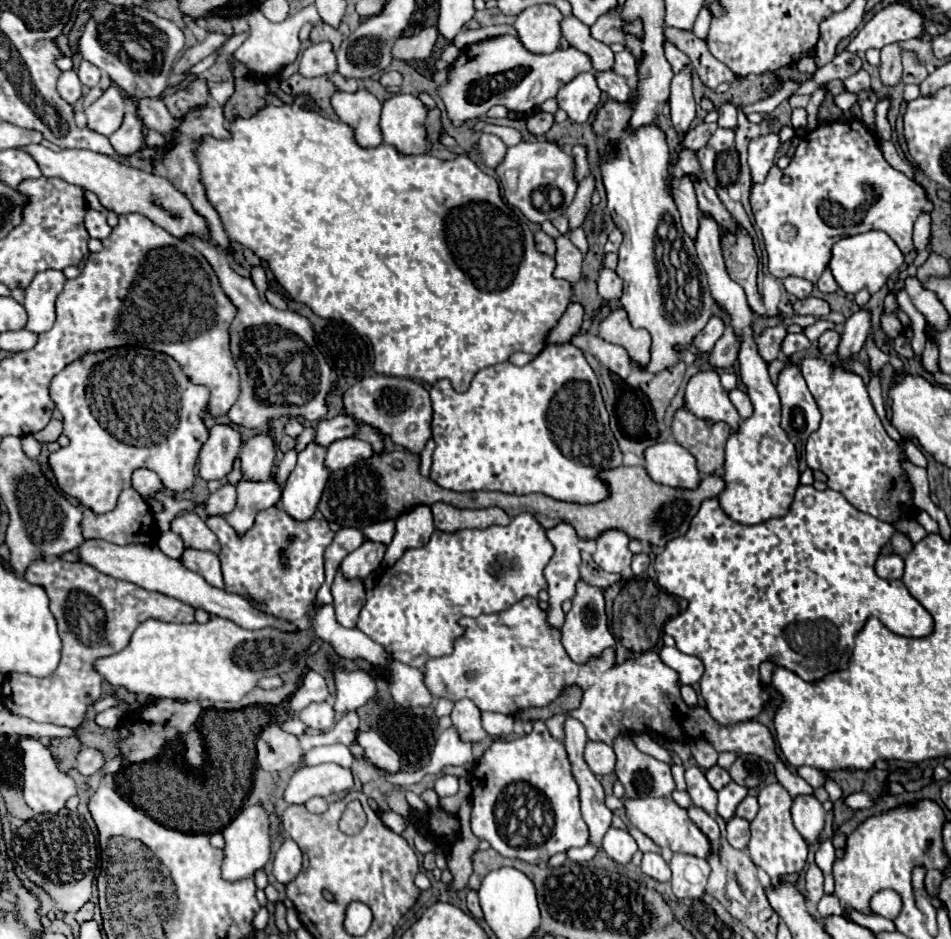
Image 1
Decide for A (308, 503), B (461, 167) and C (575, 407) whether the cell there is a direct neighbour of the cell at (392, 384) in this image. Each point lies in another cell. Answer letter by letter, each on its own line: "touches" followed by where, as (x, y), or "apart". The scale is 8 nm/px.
A: touches (319, 444)
B: touches (402, 377)
C: touches (432, 412)

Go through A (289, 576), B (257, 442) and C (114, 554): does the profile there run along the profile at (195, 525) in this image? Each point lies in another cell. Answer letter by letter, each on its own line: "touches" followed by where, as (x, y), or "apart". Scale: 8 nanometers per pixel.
A: touches (213, 534)
B: apart
C: apart

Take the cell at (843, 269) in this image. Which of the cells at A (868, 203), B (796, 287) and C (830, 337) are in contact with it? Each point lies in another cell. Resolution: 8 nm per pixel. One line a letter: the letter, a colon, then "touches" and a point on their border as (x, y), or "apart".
A: touches (866, 232)
B: apart
C: apart

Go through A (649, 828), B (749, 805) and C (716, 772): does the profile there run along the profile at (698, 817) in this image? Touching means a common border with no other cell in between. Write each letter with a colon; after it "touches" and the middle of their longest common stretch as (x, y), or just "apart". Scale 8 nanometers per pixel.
A: touches (700, 830)
B: apart
C: apart

